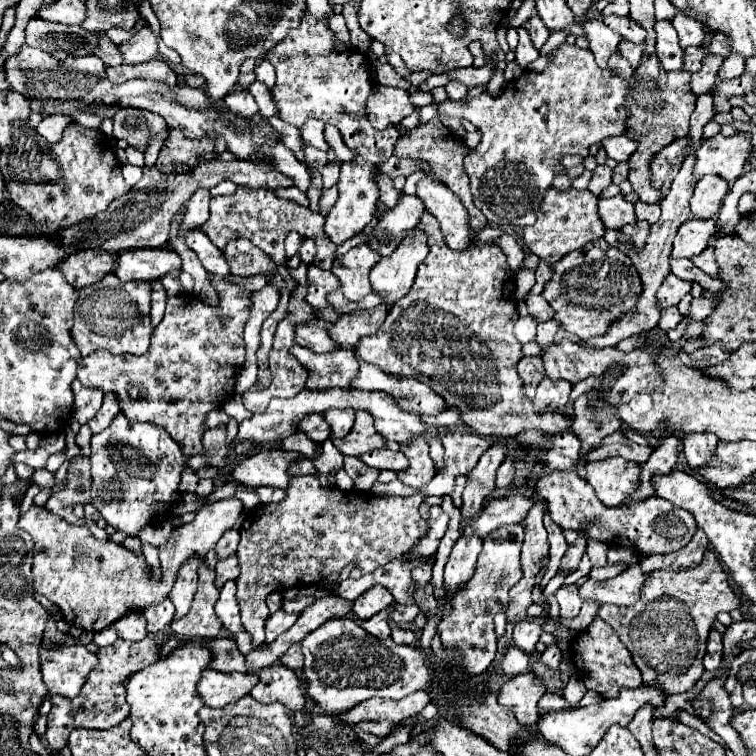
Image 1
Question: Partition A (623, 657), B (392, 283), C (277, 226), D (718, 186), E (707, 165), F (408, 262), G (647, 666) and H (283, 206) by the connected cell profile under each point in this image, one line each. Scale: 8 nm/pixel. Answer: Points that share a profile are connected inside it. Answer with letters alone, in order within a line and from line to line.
A
B F
C H
D
E
G

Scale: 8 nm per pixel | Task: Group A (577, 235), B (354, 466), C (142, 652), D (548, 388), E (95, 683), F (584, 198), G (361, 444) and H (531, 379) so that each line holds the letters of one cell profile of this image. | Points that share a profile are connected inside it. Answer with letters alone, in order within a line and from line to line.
A F
B
C E
D
G
H

